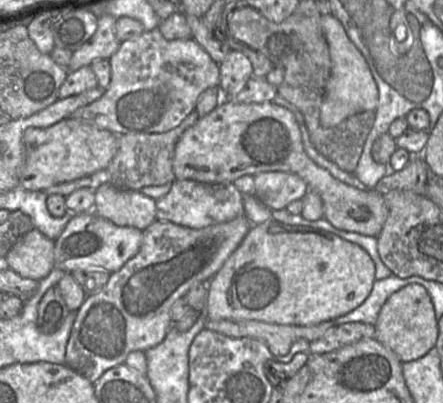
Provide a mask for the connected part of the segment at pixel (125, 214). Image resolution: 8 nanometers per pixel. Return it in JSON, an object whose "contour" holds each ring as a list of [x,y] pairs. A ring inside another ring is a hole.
{"contour":[[[103,183],[95,189],[94,211],[118,226],[146,229],[156,218],[156,200],[140,191]]]}

